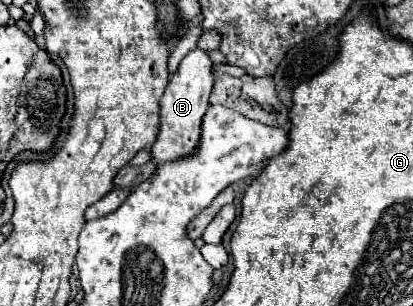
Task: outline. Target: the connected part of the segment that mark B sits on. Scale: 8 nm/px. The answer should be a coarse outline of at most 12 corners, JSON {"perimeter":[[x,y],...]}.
{"perimeter":[[190,50],[160,100],[152,160],[198,146],[214,64]]}

